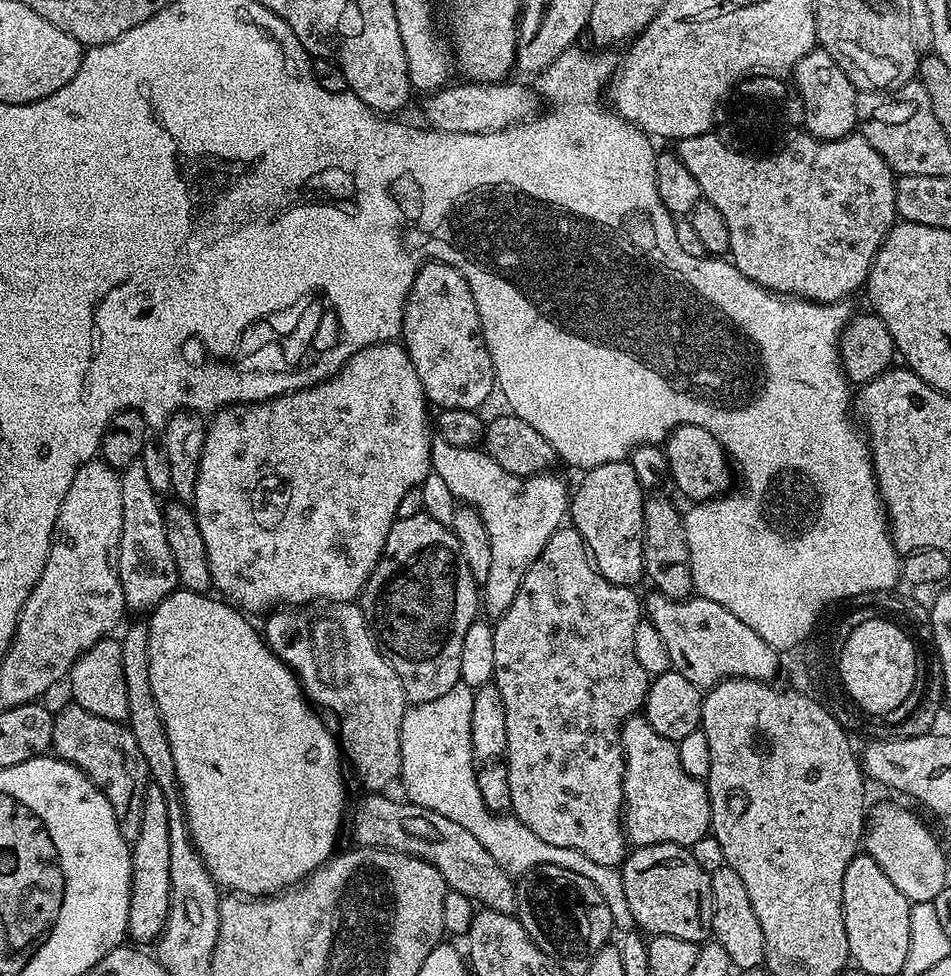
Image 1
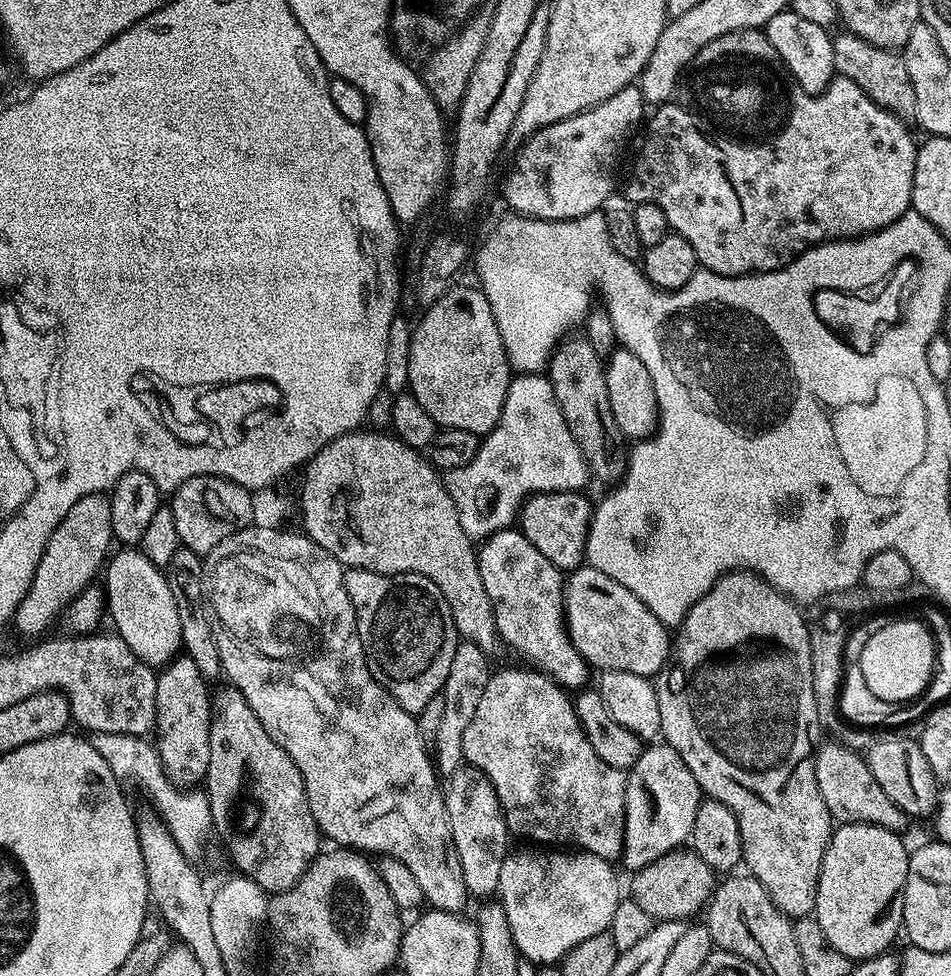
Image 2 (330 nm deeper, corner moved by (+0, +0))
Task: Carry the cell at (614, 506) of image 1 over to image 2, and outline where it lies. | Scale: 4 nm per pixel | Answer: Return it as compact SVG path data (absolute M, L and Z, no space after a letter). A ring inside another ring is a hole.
M583 491L539 492L536 496L529 496L520 509L519 531L523 532L526 538L530 538L536 549L546 558L550 558L550 562L554 562L554 566L564 574L581 567L586 560L584 547L594 504L584 495Z

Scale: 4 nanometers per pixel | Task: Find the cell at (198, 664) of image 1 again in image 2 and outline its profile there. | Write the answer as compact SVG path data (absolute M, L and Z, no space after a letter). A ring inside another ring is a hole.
M124 546L121 552L113 551L103 573L102 591L106 597L106 612L112 615L115 635L121 636L154 670L159 670L172 661L181 651L182 626L178 622L178 606L174 594L170 594L167 575L142 554L139 547Z

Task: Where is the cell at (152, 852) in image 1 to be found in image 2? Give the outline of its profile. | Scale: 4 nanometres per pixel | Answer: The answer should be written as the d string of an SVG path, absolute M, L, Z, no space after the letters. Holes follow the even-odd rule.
M183 654L173 656L169 664L159 669L156 678L156 752L169 782L185 790L195 789L208 779L212 725L212 696L208 688L194 658Z

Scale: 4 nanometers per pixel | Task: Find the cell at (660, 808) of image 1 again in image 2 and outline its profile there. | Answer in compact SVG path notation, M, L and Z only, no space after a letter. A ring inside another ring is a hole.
M519 667L489 675L478 710L474 710L474 718L462 737L465 761L494 786L504 822L513 837L537 840L540 846L571 846L609 862L619 861L624 850L625 769L606 766L594 754L576 717L573 697L565 689L543 672Z

